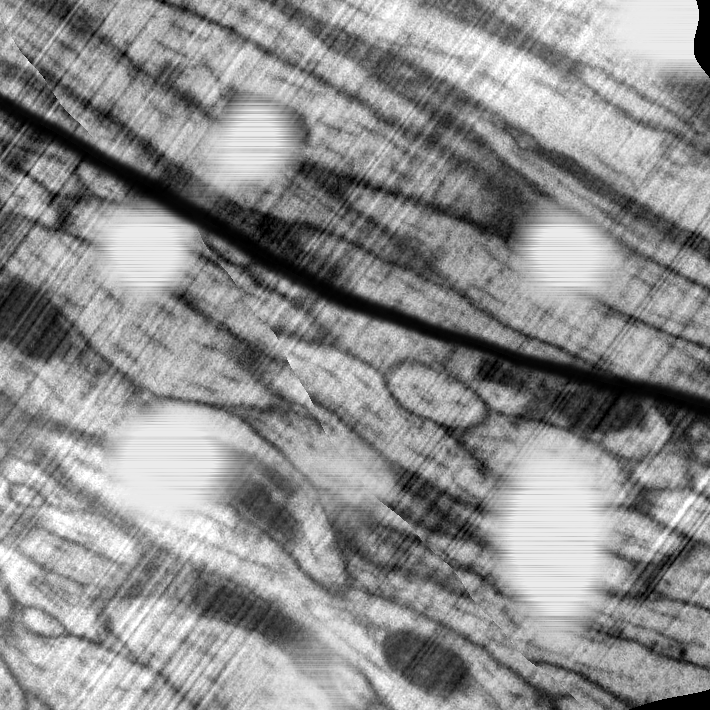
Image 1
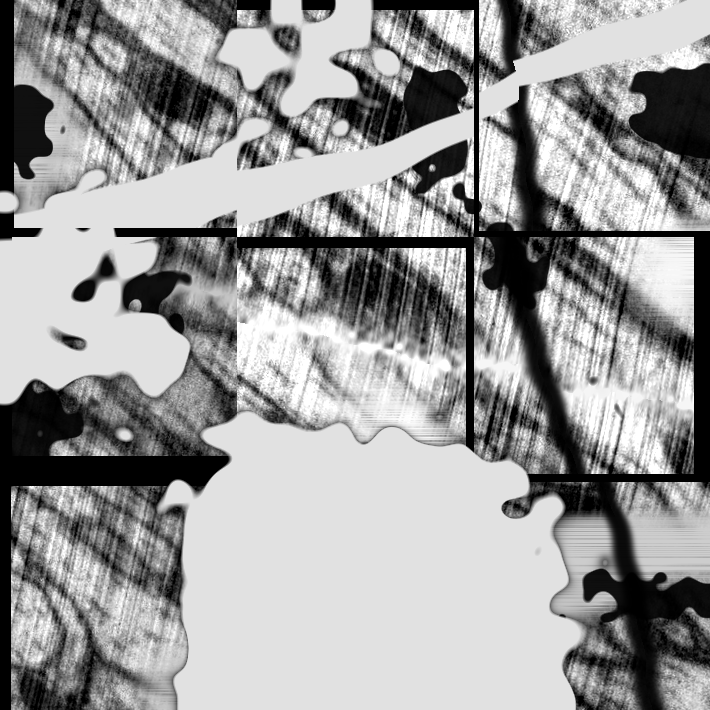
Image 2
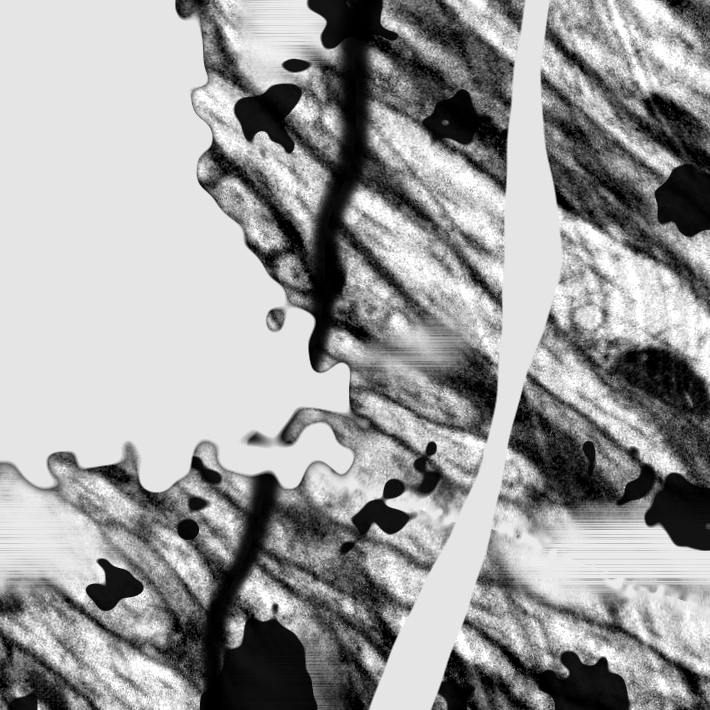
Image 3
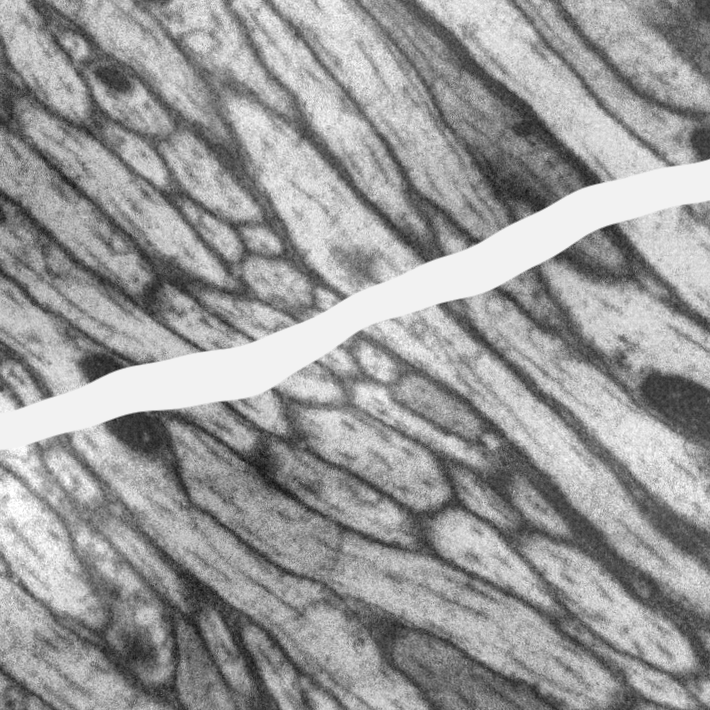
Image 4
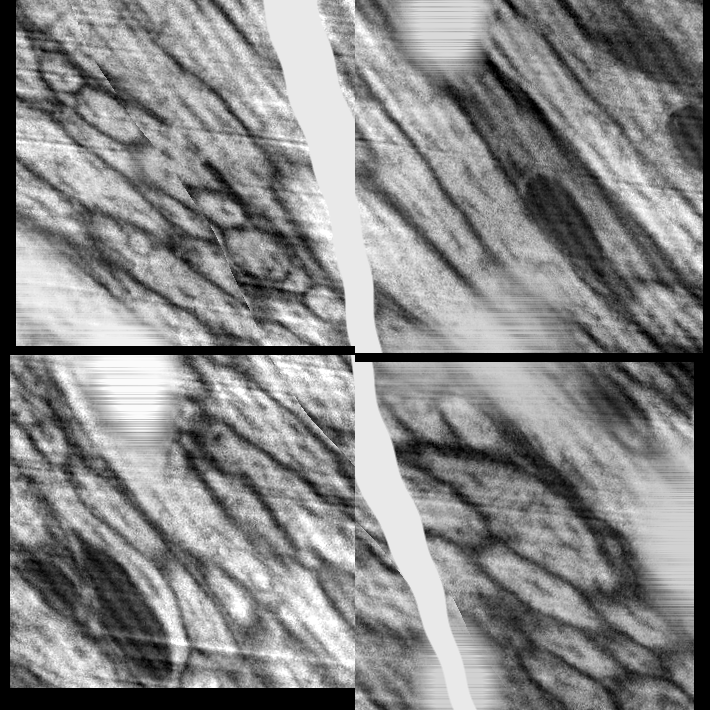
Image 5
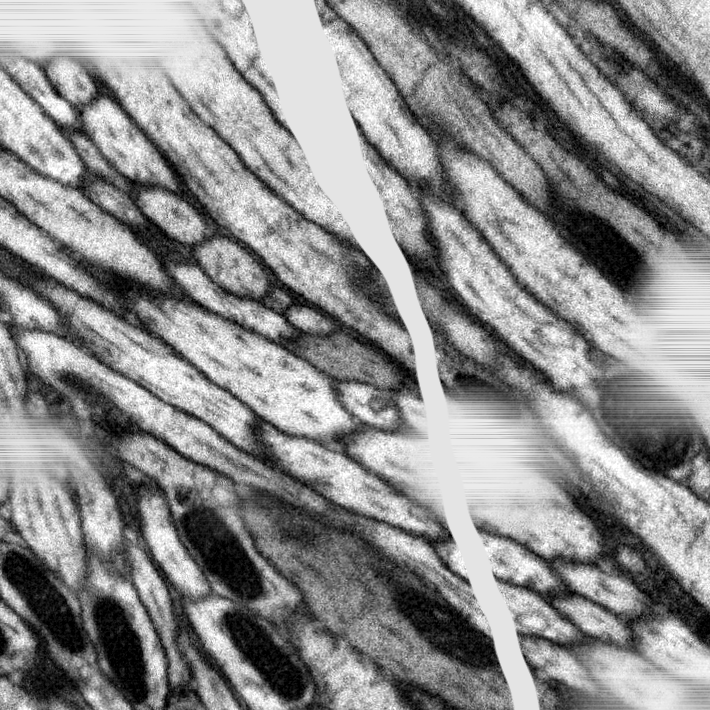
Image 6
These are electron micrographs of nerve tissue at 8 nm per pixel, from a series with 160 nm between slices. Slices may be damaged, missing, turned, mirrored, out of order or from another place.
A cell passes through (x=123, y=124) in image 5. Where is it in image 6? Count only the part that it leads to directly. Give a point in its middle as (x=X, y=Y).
(x=71, y=81)

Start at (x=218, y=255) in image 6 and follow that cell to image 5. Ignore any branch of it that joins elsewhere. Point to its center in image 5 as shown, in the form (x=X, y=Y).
(x=255, y=251)

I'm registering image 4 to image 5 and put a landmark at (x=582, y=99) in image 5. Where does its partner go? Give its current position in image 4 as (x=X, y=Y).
(x=583, y=106)

